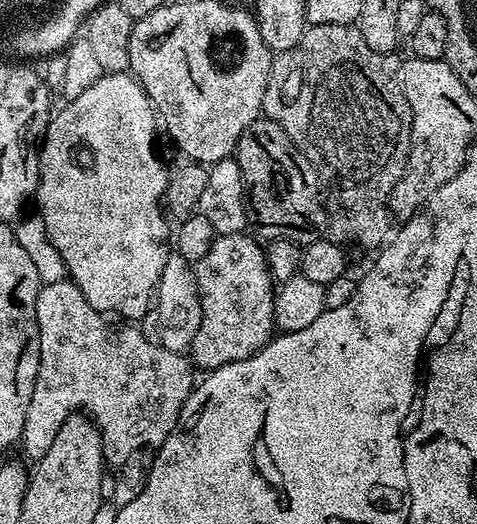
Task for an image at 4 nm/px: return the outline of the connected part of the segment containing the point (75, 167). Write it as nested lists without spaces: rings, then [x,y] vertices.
[[[131,73],[123,74],[101,74],[100,79],[90,88],[83,90],[76,98],[63,103],[64,110],[51,115],[48,128],[44,132],[43,139],[38,147],[40,152],[40,183],[36,185],[34,203],[38,209],[38,217],[44,222],[46,236],[50,236],[50,244],[58,248],[58,256],[62,256],[67,277],[86,296],[86,304],[90,308],[99,310],[105,316],[121,314],[124,320],[140,320],[144,313],[149,313],[157,293],[159,278],[166,265],[170,253],[170,226],[169,219],[162,213],[161,202],[164,197],[164,189],[168,183],[170,173],[169,167],[164,167],[162,159],[156,155],[156,126],[158,130],[158,115],[153,107],[152,101],[146,96],[146,92],[140,83],[132,77]]]

